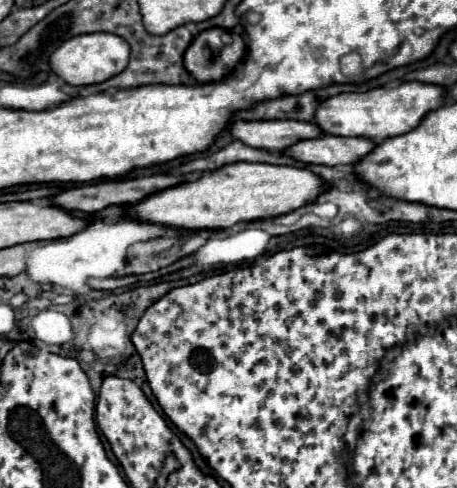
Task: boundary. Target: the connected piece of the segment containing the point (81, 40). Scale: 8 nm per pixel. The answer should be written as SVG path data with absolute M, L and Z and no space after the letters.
M87 33L65 41L49 57L49 65L51 65L51 71L69 85L93 85L119 75L129 65L129 55L131 51L125 39L111 33Z

